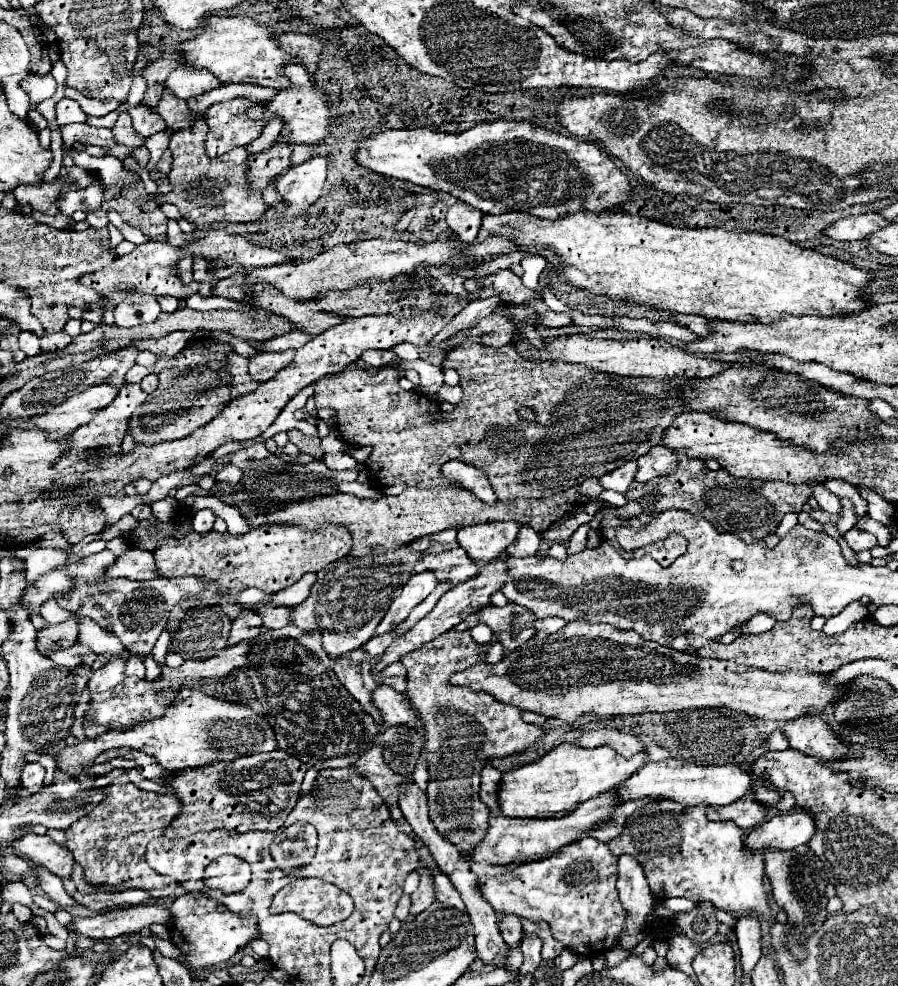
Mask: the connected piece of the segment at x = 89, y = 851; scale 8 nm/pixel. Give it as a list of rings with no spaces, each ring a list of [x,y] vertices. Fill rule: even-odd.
[[[133,783],[107,785],[101,789],[105,799],[95,805],[85,817],[77,819],[65,829],[67,849],[85,871],[85,881],[91,885],[131,881],[131,887],[143,887],[151,891],[151,897],[160,899],[170,896],[177,883],[170,876],[155,873],[145,861],[145,847],[151,839],[159,837],[171,819],[179,813],[179,801],[171,795],[159,795],[143,791]],[[105,849],[105,855],[99,851]]]

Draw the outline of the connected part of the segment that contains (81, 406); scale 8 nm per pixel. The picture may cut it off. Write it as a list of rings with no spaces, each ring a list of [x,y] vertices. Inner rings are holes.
[[[97,383],[91,385],[85,393],[73,395],[71,399],[63,401],[61,405],[53,407],[49,413],[35,415],[31,421],[51,437],[59,439],[69,435],[79,425],[91,421],[103,407],[107,407],[119,395],[119,387],[111,383]]]

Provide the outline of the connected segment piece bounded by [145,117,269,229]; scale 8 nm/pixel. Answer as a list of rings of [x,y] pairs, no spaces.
[[[199,117],[195,119],[193,127],[179,129],[171,135],[169,149],[173,153],[173,169],[169,173],[169,183],[173,189],[169,193],[155,193],[153,197],[149,197],[145,209],[151,211],[157,207],[157,203],[173,203],[181,211],[181,215],[187,221],[193,221],[199,229],[221,221],[257,221],[265,215],[269,205],[263,199],[263,191],[253,189],[249,183],[247,159],[251,153],[245,147],[235,147],[223,157],[211,159],[205,151],[207,131],[209,127],[205,123],[205,117]]]

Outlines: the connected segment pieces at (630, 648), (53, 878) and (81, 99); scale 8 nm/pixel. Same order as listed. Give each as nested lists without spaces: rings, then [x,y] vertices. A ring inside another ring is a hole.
[[[571,621],[563,631],[545,635],[533,635],[523,647],[507,653],[499,663],[479,663],[451,677],[451,685],[467,685],[473,691],[487,691],[503,703],[511,703],[519,709],[541,713],[545,717],[557,717],[565,723],[575,723],[581,715],[635,715],[635,713],[665,713],[681,709],[701,709],[701,707],[721,707],[747,713],[757,719],[777,719],[787,721],[813,711],[823,711],[833,703],[843,687],[825,685],[827,675],[815,675],[809,671],[791,673],[767,673],[763,669],[741,667],[727,663],[723,659],[701,659],[695,653],[675,651],[673,647],[663,647],[655,641],[645,641],[635,631],[623,631],[613,625],[591,625],[581,621]]]
[[[33,865],[33,867],[35,867],[35,877],[41,883],[41,889],[59,906],[70,906],[69,909],[71,909],[71,906],[75,904],[75,900],[63,889],[61,879],[57,875],[53,875],[51,871],[43,869],[43,867],[37,867],[37,865]]]
[[[66,87],[64,94],[65,97],[78,101],[85,114],[92,117],[106,116],[108,113],[117,109],[120,105],[117,101],[109,101],[104,103],[98,101],[97,99],[87,98],[81,92],[71,87]]]

